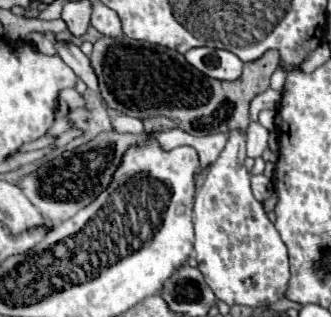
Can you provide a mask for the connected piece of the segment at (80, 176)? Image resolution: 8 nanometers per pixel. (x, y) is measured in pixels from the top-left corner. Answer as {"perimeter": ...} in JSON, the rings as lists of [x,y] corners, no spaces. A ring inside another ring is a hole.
{"perimeter":[[[102,132],[88,144],[78,146],[74,152],[64,152],[58,160],[46,162],[36,172],[20,180],[22,192],[28,200],[50,220],[68,220],[78,210],[88,206],[104,188],[108,188],[114,170],[120,164],[122,154],[132,144],[142,144],[150,134],[120,134],[120,132]]]}

